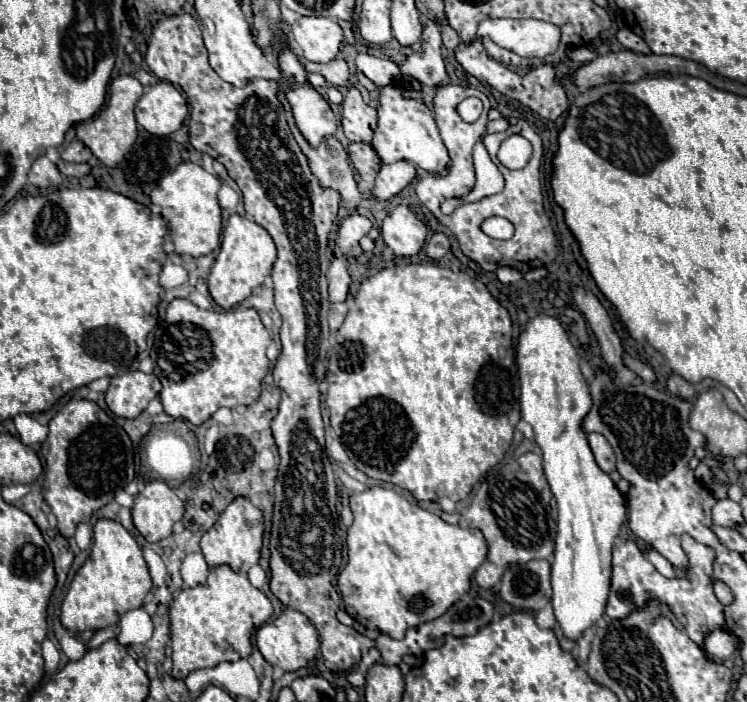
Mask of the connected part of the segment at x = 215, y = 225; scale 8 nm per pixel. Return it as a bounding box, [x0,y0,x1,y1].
[151,163,221,257]

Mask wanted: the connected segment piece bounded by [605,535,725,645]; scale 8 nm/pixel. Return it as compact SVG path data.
M683 535L683 549L689 555L689 569L685 571L685 577L677 579L665 579L655 567L645 559L641 549L633 539L625 541L623 545L615 545L612 551L613 575L611 575L611 591L607 599L607 615L611 619L623 619L627 617L633 609L643 607L651 597L659 599L665 603L675 617L685 625L687 635L703 645L703 639L713 631L725 625L723 619L723 605L713 593L711 587L711 563L713 563L713 549L695 543L689 535Z

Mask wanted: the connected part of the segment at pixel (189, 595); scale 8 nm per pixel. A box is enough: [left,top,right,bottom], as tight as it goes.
[171,565,273,679]

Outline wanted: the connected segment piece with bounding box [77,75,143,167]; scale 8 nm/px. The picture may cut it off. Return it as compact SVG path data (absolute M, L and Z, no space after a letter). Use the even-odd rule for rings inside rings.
M117 77L111 83L111 97L107 103L107 109L99 113L97 123L95 121L85 121L77 125L77 139L91 149L91 153L105 163L107 167L115 167L117 163L123 161L127 151L133 147L137 139L137 121L135 121L135 103L139 101L139 95L143 95L143 87L135 77Z

